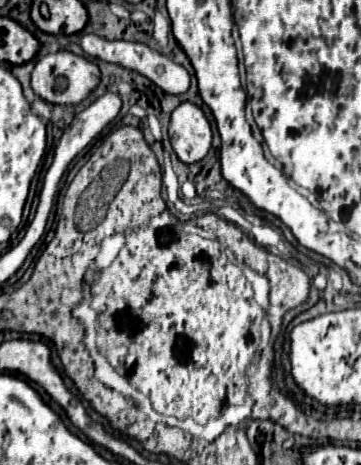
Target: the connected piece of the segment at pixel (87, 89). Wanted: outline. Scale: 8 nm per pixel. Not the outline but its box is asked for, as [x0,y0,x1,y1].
[31,51,101,105]

